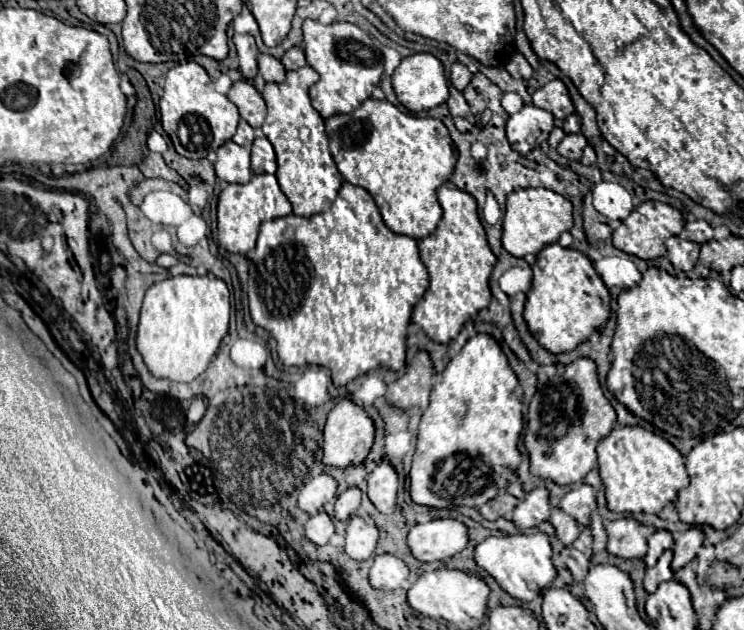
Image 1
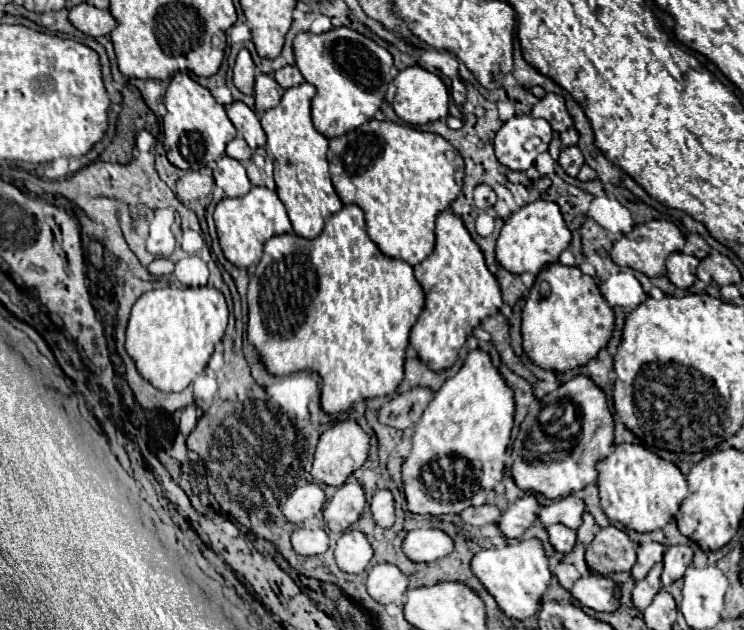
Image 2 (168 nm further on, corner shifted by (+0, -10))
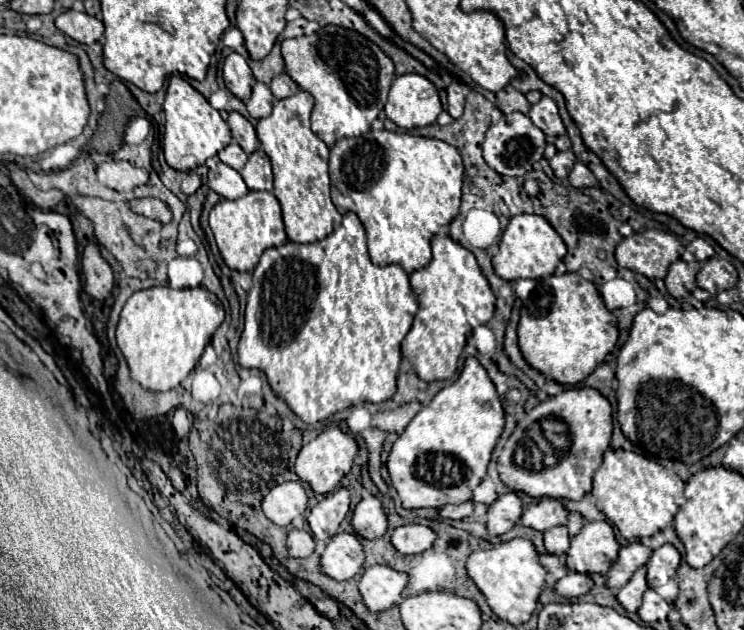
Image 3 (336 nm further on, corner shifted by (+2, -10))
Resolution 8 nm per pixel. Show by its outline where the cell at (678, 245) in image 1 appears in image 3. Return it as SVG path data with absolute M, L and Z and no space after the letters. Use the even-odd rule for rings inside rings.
M675 260L669 266L669 272L665 276L665 286L667 292L673 298L685 298L691 294L691 290L695 288L695 276L699 272L699 262L683 262L683 260Z

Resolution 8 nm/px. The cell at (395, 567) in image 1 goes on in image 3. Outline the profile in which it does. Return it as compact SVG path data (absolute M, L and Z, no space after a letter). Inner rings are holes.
M371 566L365 568L361 576L359 592L363 596L363 604L371 612L385 612L403 600L401 592L405 584L407 574L397 572L389 566Z

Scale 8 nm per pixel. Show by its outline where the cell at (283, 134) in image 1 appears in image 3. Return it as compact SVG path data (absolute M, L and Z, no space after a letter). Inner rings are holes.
M299 90L291 98L275 100L273 112L267 118L261 118L257 124L257 136L271 158L273 176L275 176L275 190L283 212L285 234L289 242L317 242L329 236L333 228L341 224L341 214L333 206L329 198L329 148L327 144L317 138L309 128L309 116L313 110L313 96Z

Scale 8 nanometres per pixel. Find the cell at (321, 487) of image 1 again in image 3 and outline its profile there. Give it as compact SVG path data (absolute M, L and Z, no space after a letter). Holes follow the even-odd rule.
M283 482L273 486L261 500L261 508L265 512L265 516L269 516L271 522L275 522L277 526L289 526L297 516L303 516L307 512L307 494L303 490L303 486L299 482Z

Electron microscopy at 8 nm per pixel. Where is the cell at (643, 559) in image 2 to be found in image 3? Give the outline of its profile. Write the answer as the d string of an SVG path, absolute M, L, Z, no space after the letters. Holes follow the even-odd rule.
M633 542L633 544L623 546L617 554L617 560L613 562L613 568L609 568L609 572L605 572L607 586L611 590L619 590L621 586L625 586L627 580L633 576L633 572L639 566L647 564L649 554L651 554L651 550L647 546L643 546L641 542Z

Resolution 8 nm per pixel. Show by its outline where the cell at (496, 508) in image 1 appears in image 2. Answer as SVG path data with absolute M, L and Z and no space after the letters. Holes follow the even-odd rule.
M485 504L485 506L479 506L479 508L473 508L473 506L465 508L459 516L471 526L485 526L485 524L497 524L501 514L503 512L495 504Z

